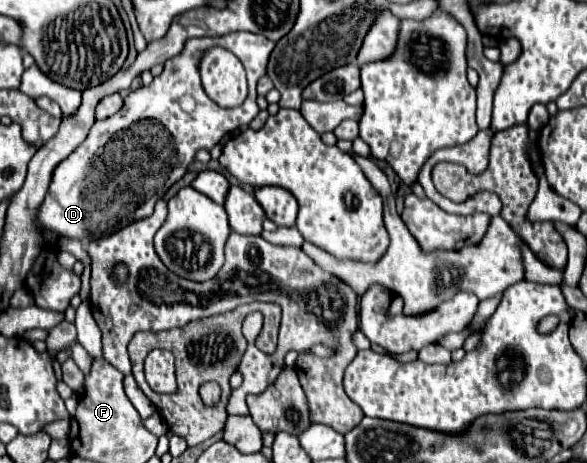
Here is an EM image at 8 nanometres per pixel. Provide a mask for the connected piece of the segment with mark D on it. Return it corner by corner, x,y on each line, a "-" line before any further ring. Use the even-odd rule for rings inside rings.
244,31
226,37
188,39
184,51
164,63
162,75
154,77
148,87
132,91
114,117
96,121
86,141
56,167
46,199
38,211
40,229
50,229
62,237
74,237
88,243
118,231
118,215
120,229
132,221
150,217
156,201
164,197
170,185
182,179
200,147
212,149
226,133
248,125
258,115
256,83
266,75
266,63
272,49
274,41
-
214,45
232,51
246,69
248,97
240,107
222,109
202,89
198,57
-
182,95
192,95
192,111
182,109

